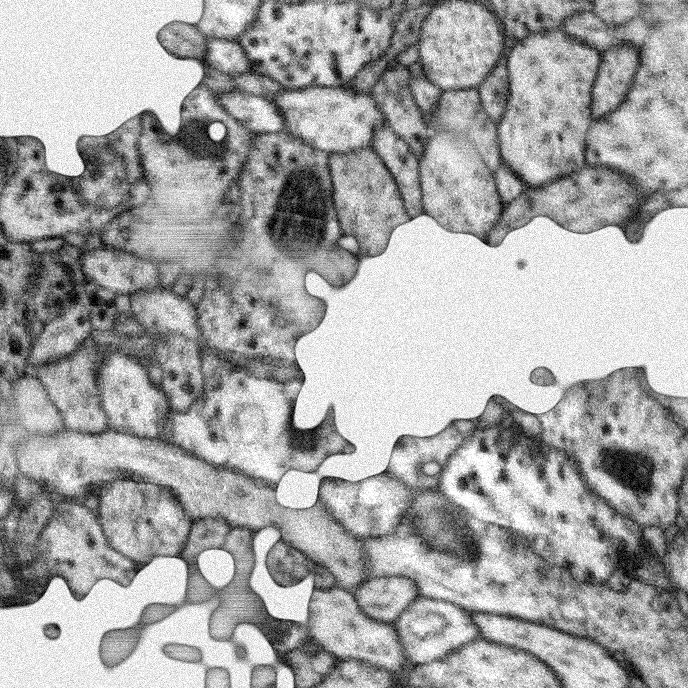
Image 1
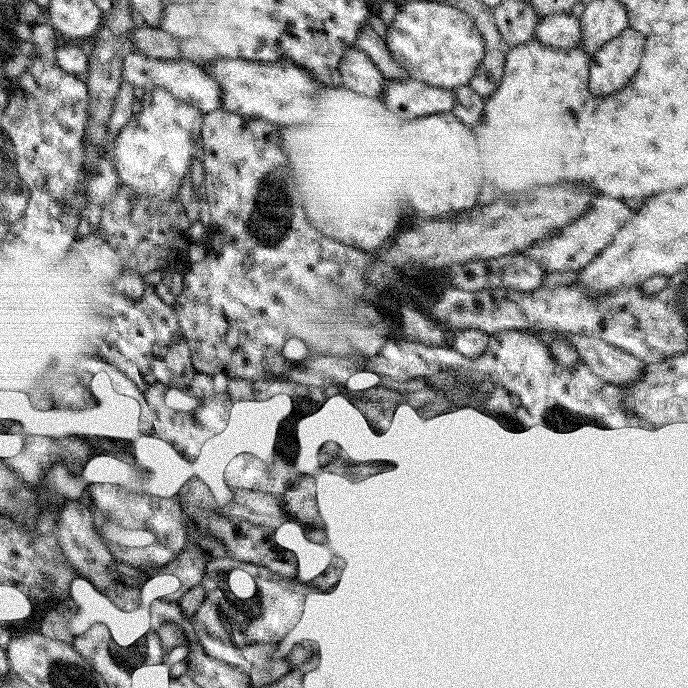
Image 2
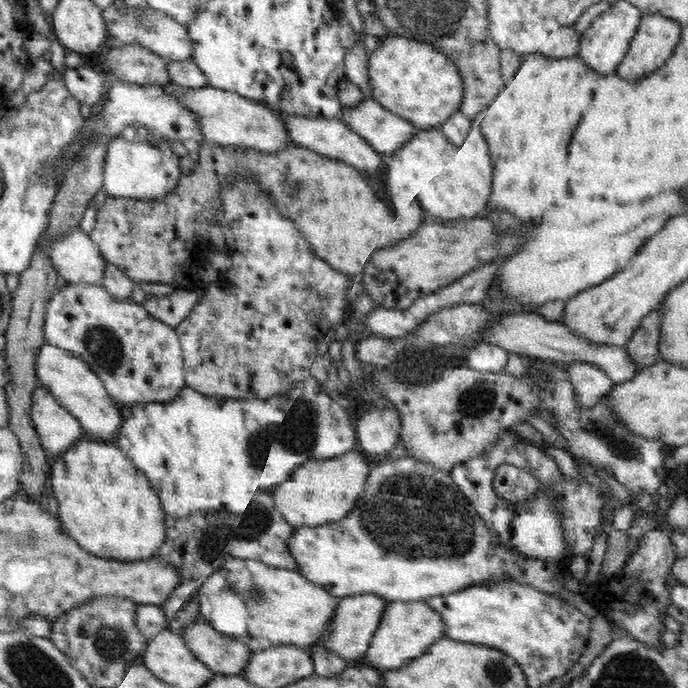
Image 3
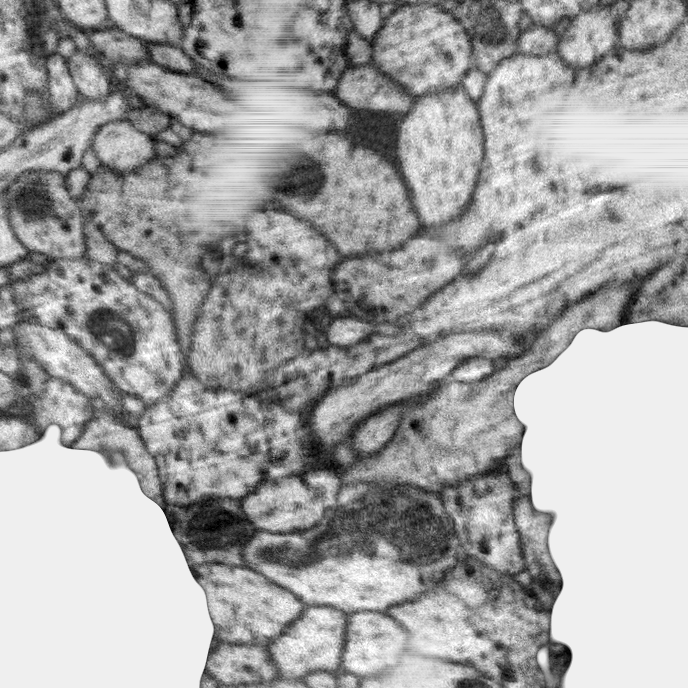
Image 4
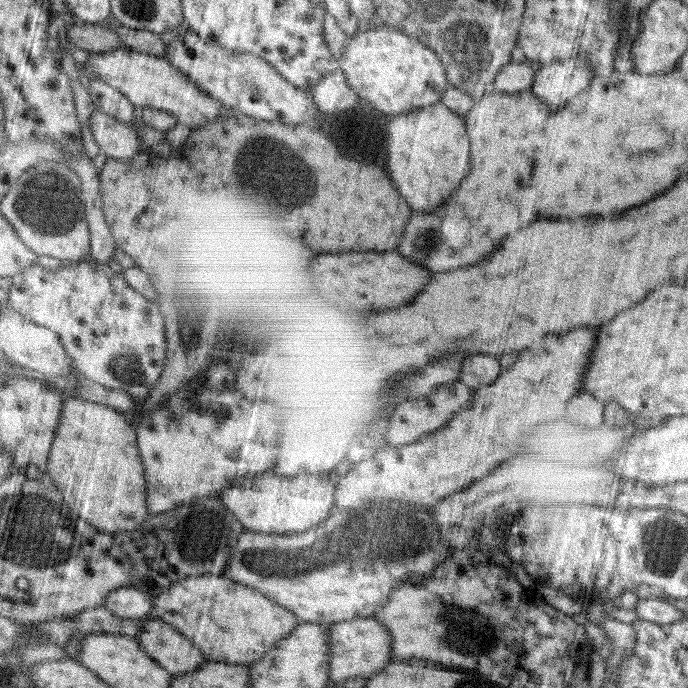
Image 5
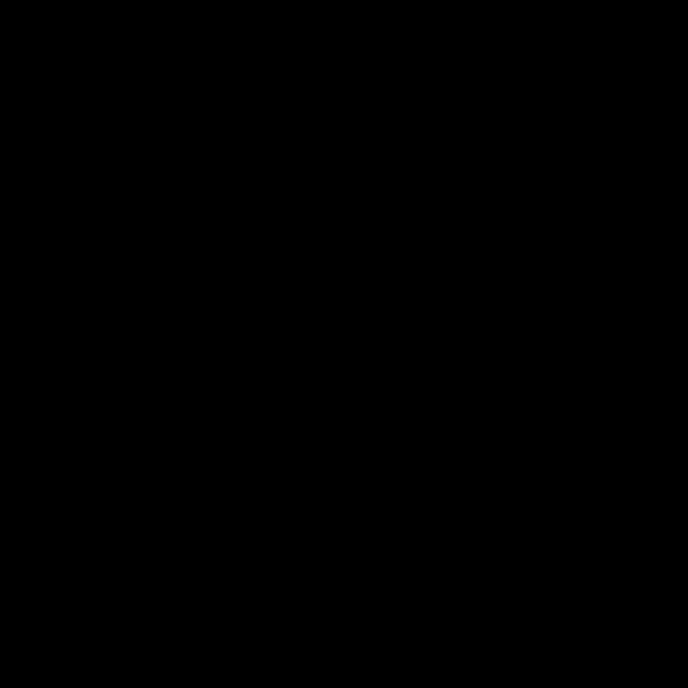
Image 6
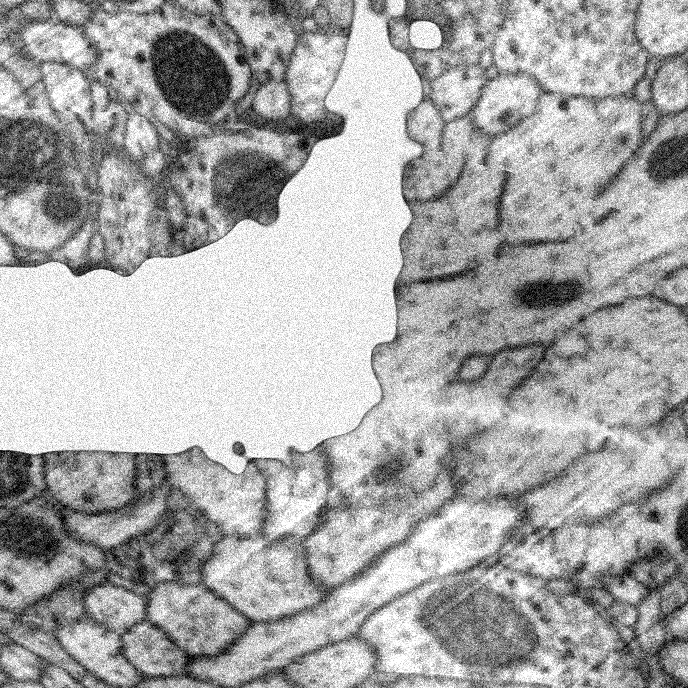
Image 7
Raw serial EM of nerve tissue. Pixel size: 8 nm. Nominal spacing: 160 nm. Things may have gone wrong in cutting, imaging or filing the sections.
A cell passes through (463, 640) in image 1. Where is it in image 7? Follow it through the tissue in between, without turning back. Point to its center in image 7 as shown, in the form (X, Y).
(333, 671)

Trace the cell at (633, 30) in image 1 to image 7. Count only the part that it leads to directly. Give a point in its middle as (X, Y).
(457, 93)

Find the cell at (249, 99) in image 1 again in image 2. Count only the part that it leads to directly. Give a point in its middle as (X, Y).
(184, 80)

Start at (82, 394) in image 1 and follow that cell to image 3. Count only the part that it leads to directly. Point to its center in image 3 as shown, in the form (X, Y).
(59, 430)

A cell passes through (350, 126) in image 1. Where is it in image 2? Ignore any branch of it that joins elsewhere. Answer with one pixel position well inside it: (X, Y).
(281, 91)

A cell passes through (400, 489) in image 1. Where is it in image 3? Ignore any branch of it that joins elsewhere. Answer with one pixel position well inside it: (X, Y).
(324, 492)

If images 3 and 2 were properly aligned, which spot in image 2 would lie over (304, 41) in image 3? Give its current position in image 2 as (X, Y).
(297, 0)

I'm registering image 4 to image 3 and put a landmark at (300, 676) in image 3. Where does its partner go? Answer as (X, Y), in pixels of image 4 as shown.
(285, 674)

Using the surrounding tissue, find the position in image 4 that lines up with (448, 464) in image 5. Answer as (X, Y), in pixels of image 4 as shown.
(438, 457)

